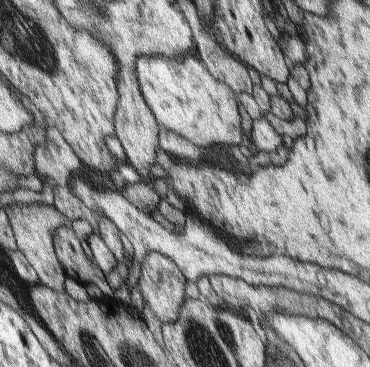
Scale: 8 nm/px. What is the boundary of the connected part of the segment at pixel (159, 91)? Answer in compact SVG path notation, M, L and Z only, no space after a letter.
M190 53L178 59L147 56L138 61L137 71L141 91L160 128L166 128L202 148L214 144L231 147L245 143L239 97L208 71L204 61L198 61Z

